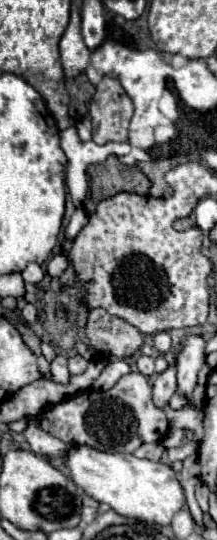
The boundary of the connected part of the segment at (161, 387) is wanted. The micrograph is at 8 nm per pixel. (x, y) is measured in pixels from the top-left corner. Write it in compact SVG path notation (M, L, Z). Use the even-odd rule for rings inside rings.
M169 366L163 374L159 374L153 382L153 404L159 410L165 410L169 406L171 396L177 390L177 380L175 380L175 366Z

